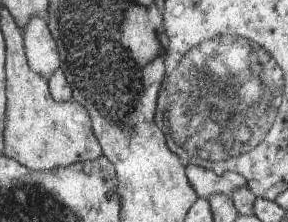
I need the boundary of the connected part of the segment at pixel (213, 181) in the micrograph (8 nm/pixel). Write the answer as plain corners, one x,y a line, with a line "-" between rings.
193,162
186,166
186,172
197,193
206,200
215,194
232,195
238,187
248,185
247,180
240,173
229,170
217,173
216,170

